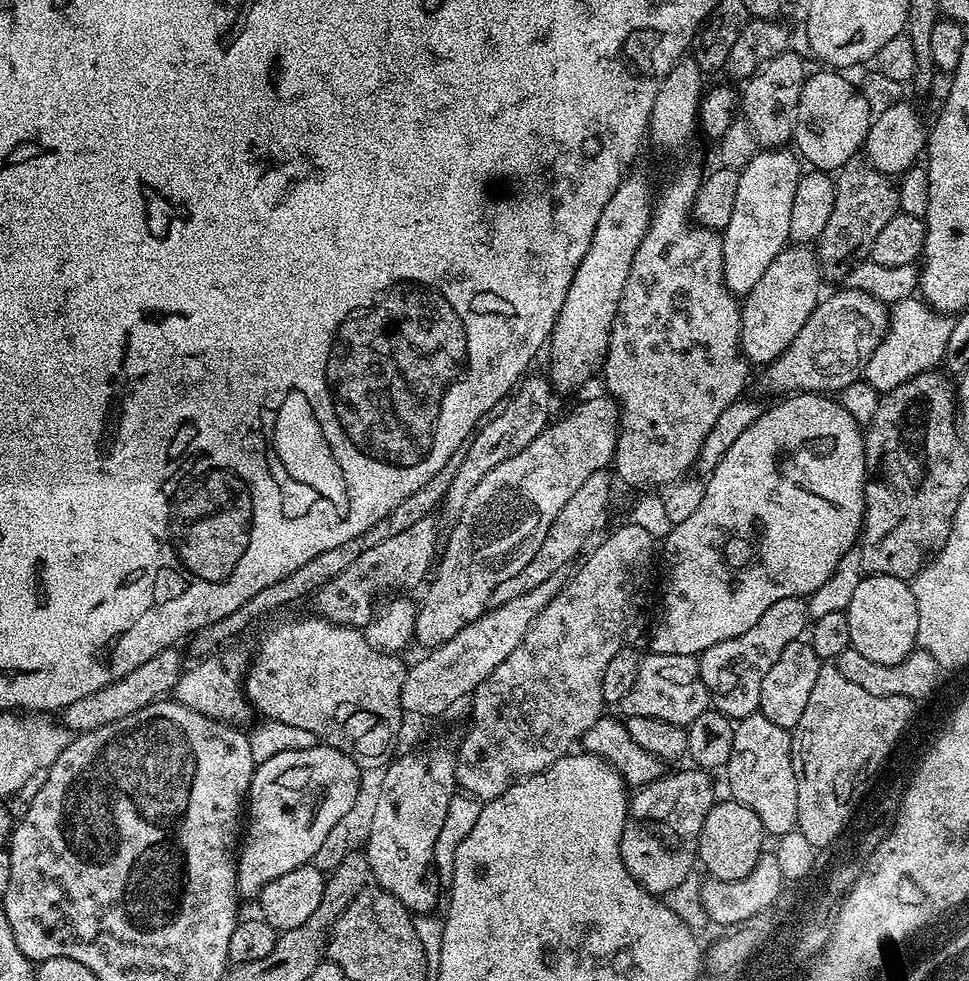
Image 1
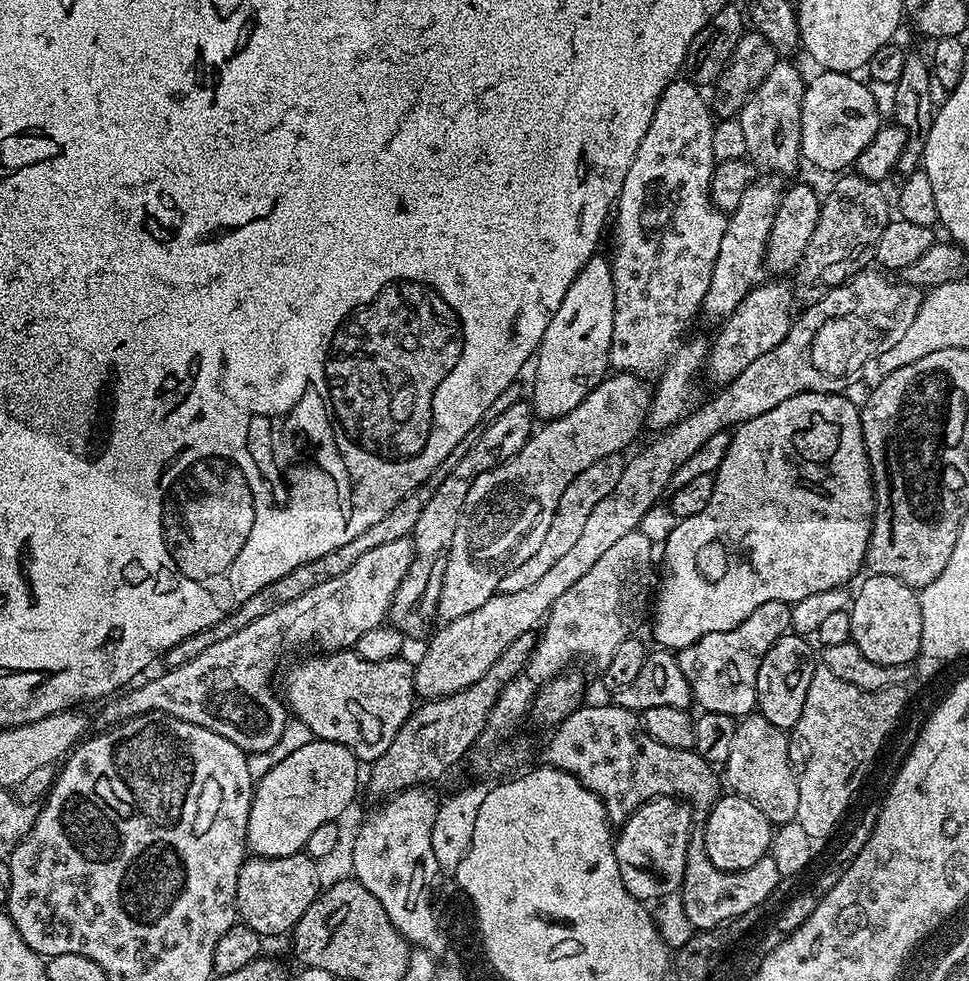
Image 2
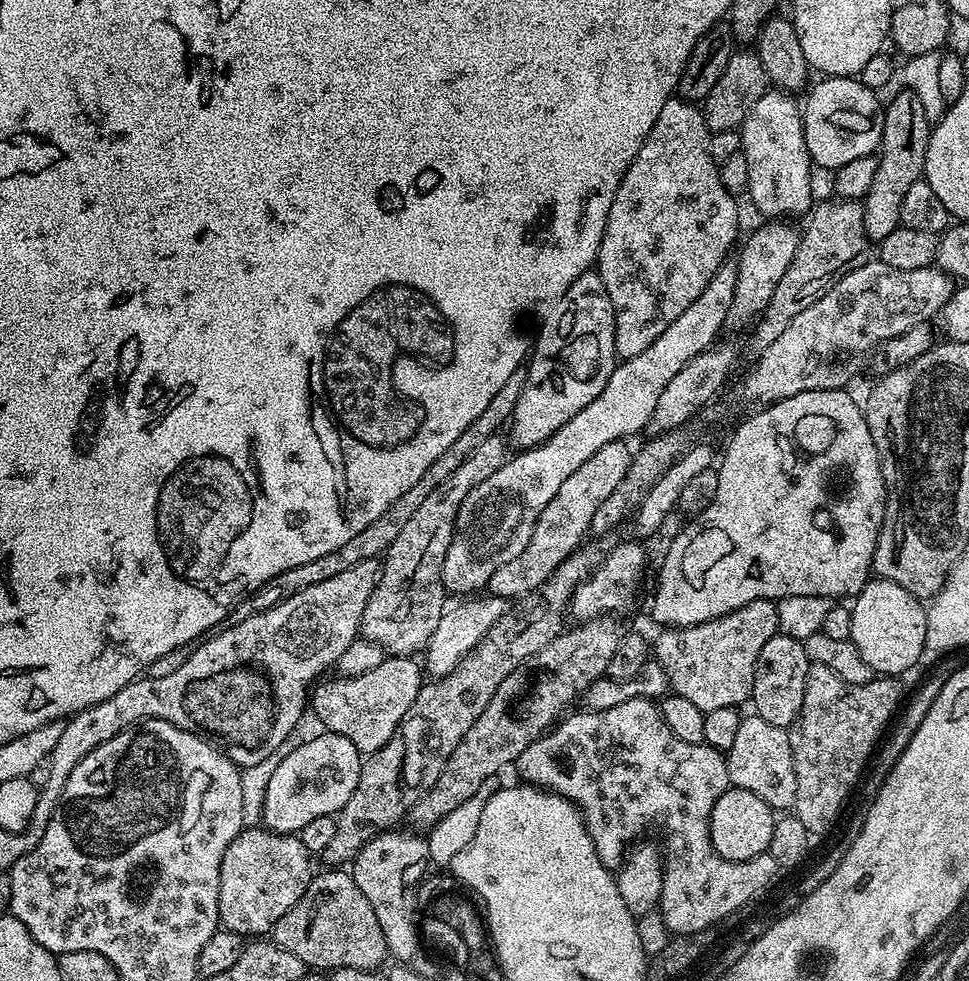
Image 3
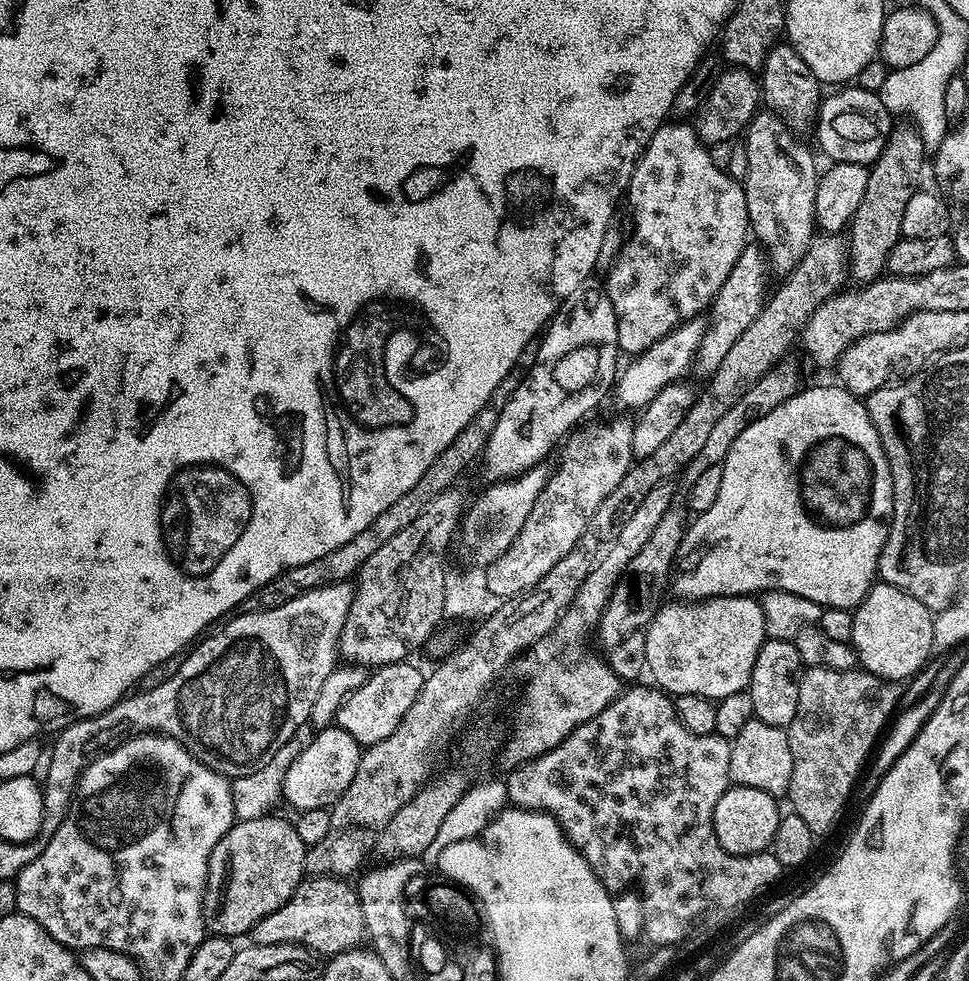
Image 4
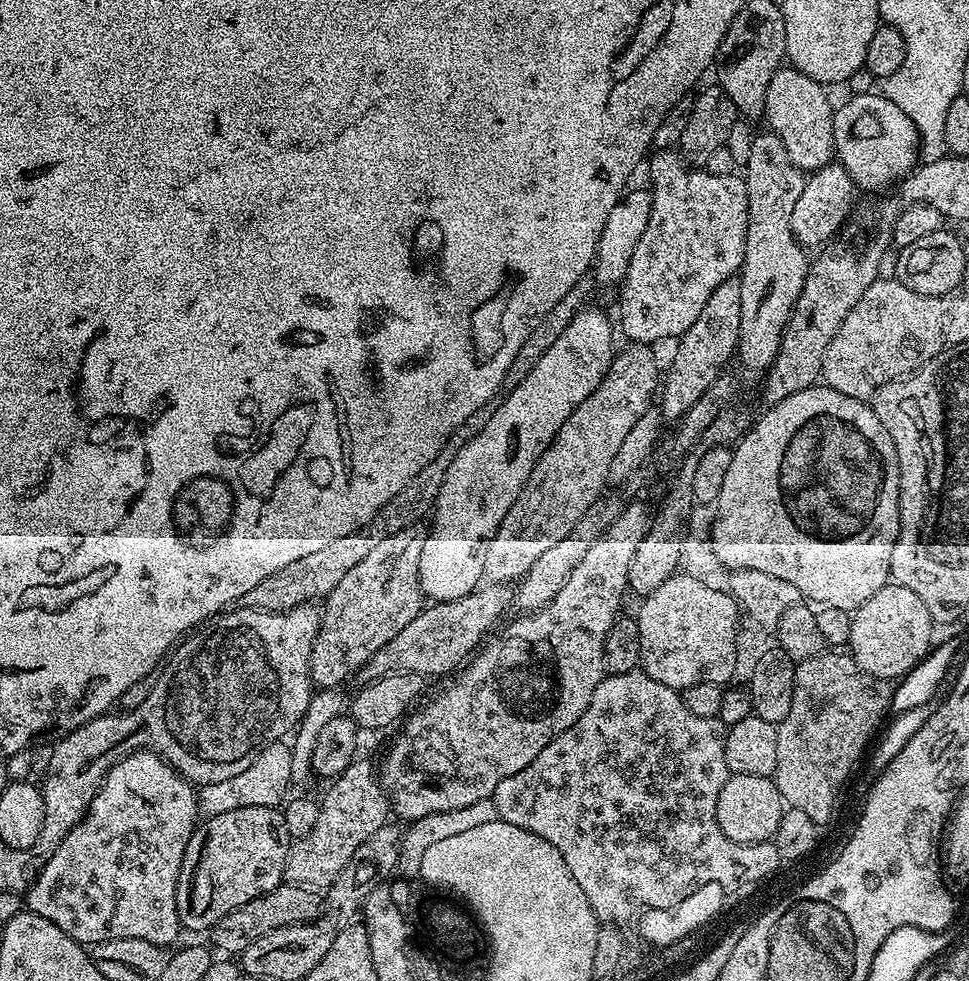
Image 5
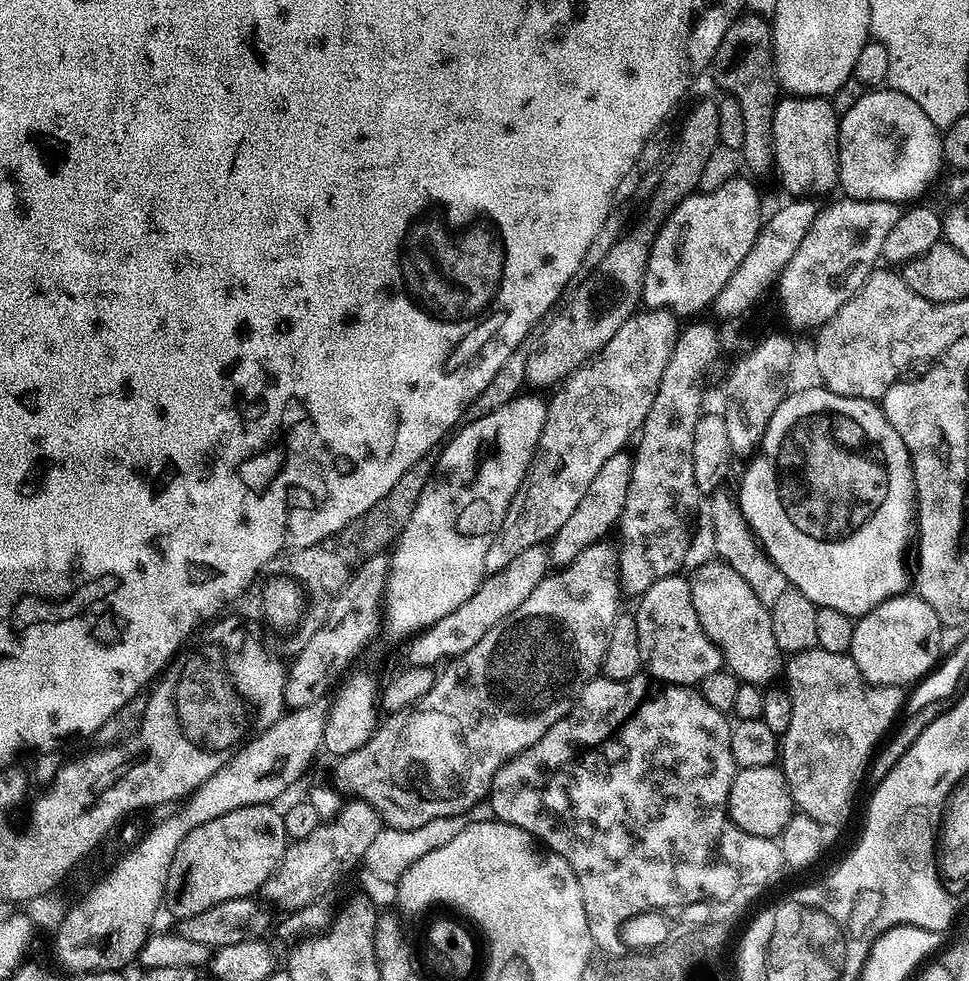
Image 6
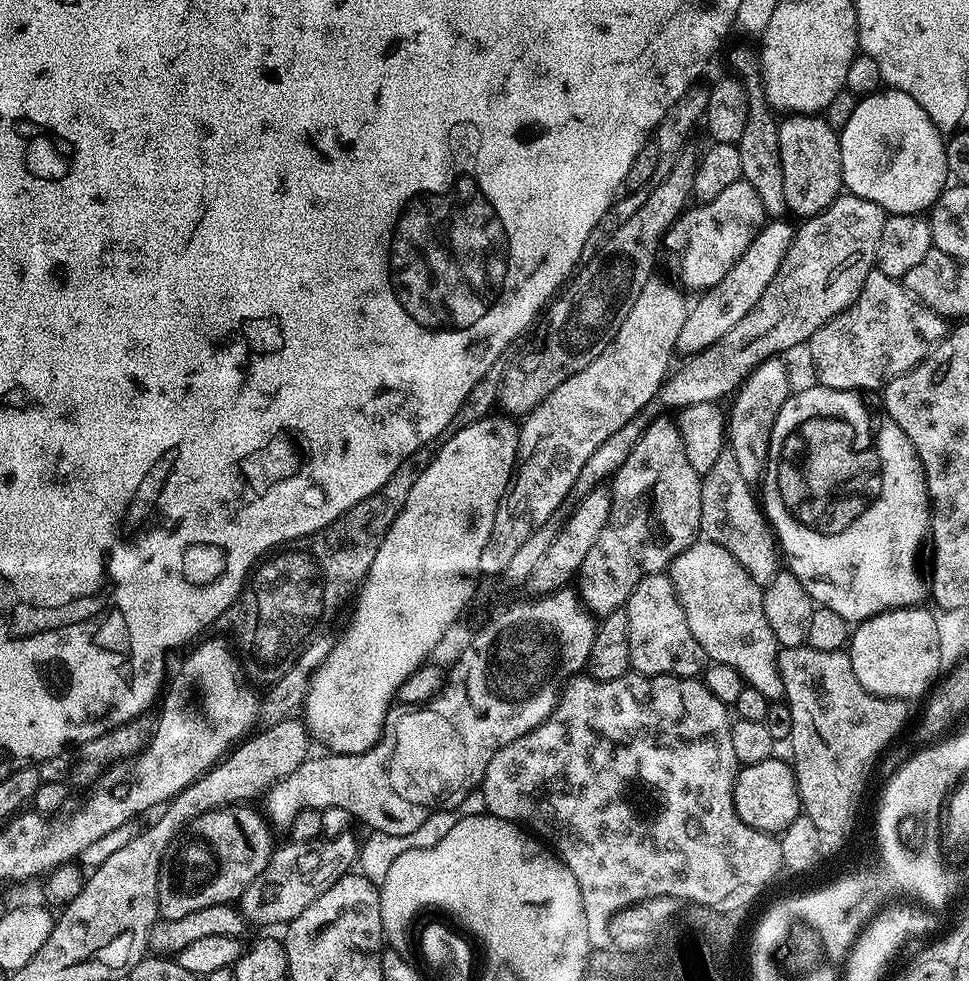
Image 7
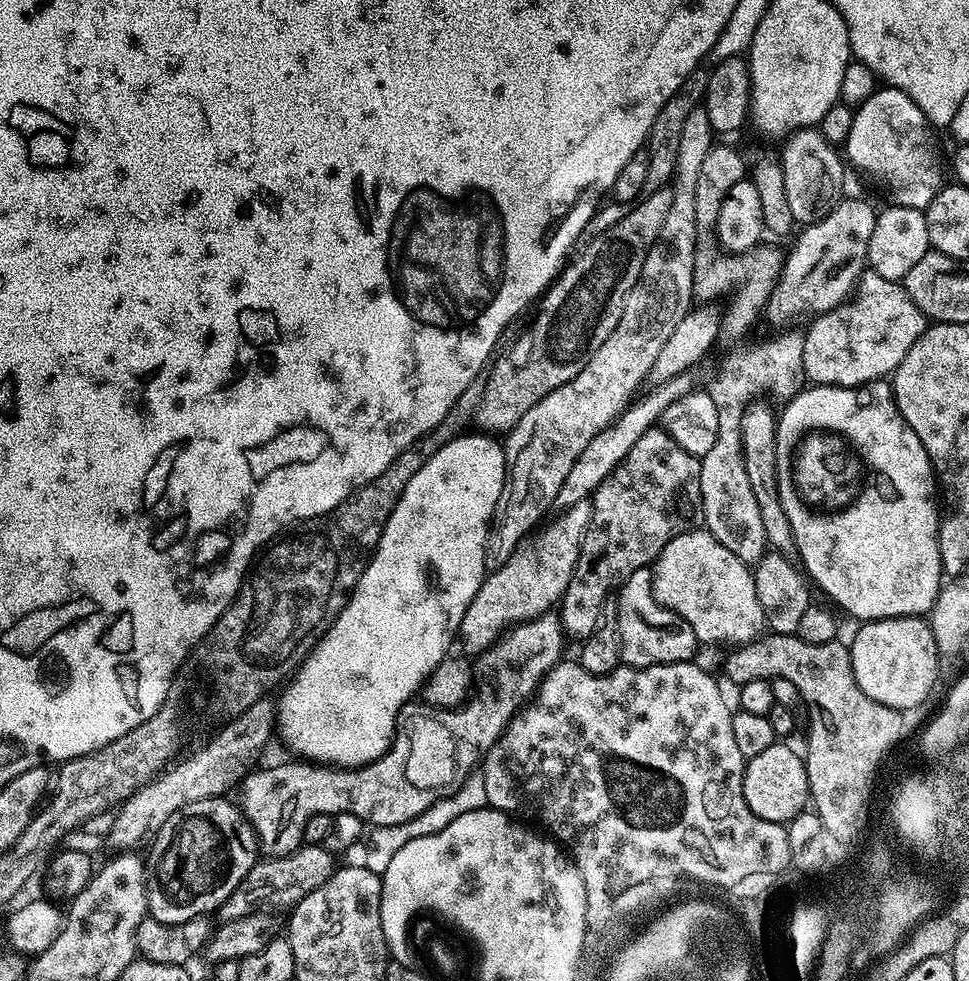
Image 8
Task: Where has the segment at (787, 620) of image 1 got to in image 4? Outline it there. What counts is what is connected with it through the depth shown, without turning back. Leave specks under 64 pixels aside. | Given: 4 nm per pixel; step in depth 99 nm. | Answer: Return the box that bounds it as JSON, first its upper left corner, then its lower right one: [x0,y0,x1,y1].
[643,596,766,702]

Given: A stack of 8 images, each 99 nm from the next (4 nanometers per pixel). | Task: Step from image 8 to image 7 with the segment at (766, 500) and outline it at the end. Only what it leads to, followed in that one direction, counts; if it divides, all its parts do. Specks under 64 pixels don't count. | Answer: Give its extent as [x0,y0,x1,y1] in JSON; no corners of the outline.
[726,358,788,482]

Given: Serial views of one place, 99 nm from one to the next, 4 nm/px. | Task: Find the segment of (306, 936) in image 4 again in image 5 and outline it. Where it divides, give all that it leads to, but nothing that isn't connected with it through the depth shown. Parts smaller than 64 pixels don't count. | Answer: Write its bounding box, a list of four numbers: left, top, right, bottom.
[210,882,322,954]

